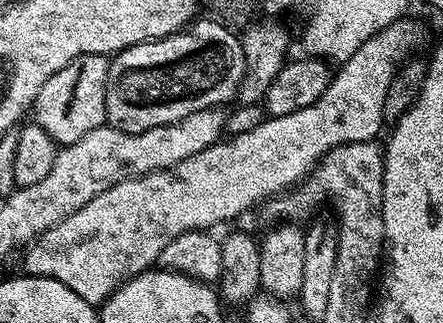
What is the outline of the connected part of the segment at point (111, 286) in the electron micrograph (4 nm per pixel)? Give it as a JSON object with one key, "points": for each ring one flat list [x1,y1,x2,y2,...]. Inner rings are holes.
{"points":[[401,18,363,42,350,58,335,69,326,90,306,110,294,114,264,118,249,133,229,135,211,144,206,150,178,162,173,168,151,172,135,180,123,180,110,190,102,190,98,198,86,202,74,214,62,218,53,228,46,230,27,245,23,271,30,276,49,276,62,286,70,286,78,298,90,305,99,306,139,272,147,272,157,263,169,242,178,234,197,230,215,229,215,224,232,220,256,203,267,201,293,186,299,185,308,173,320,163,321,158,338,146,350,142,366,142,379,137,380,127,386,124,382,102,394,74,424,40,424,32,416,20]]}

